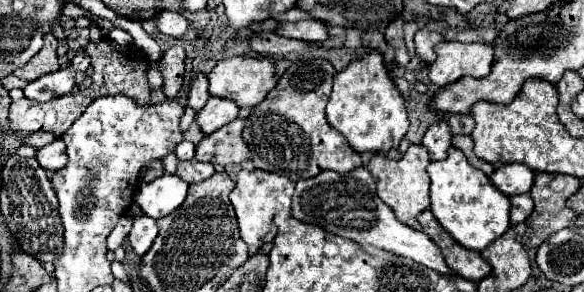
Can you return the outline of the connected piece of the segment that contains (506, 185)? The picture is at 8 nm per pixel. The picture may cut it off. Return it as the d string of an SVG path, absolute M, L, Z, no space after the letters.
M511 163L511 165L503 165L499 169L495 169L489 175L491 183L503 191L505 195L519 195L519 193L527 193L533 185L533 171L527 169L527 165L521 163Z

